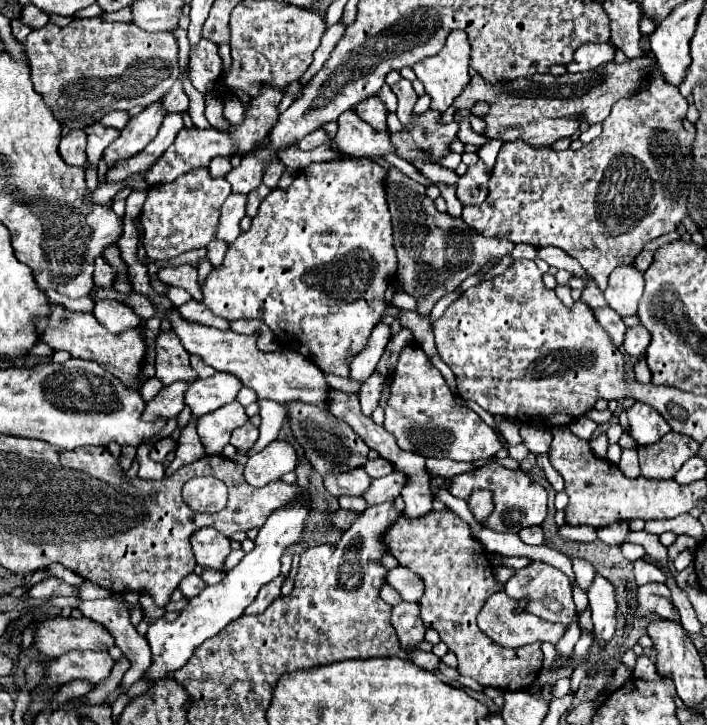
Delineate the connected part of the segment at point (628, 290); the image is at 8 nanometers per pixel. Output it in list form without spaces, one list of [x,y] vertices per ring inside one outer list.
[[[620,267],[618,271],[614,271],[614,275],[610,275],[610,283],[604,291],[604,297],[616,313],[620,313],[622,317],[630,317],[638,311],[638,299],[642,297],[642,291],[642,273],[632,267]]]

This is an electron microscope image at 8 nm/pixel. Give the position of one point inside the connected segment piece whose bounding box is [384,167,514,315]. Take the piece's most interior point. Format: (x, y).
(436, 252)

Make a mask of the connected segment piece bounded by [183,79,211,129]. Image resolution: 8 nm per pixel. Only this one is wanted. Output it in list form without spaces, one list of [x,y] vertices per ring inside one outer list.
[[[184,79],[183,87],[189,98],[188,111],[194,126],[201,129],[208,129],[211,125],[204,115],[205,94],[198,92],[189,79]]]

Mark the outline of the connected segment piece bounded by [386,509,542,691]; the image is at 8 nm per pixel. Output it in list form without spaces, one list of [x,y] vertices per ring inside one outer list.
[[[450,509],[446,511],[432,511],[430,515],[422,517],[422,519],[398,519],[398,523],[394,523],[394,527],[386,533],[386,545],[390,545],[392,555],[400,561],[402,567],[408,567],[410,571],[418,573],[424,581],[424,599],[420,599],[420,611],[422,611],[422,621],[426,627],[436,629],[440,633],[440,639],[448,645],[448,649],[458,657],[458,673],[460,675],[468,675],[472,679],[476,679],[480,685],[486,687],[498,687],[498,689],[510,689],[510,691],[522,691],[528,689],[534,683],[534,677],[540,673],[538,663],[542,661],[542,651],[540,651],[540,643],[532,643],[532,645],[524,645],[518,649],[508,649],[502,647],[498,643],[494,643],[490,637],[486,637],[478,625],[476,625],[476,615],[478,615],[478,607],[482,607],[482,603],[486,601],[488,595],[492,595],[498,589],[504,589],[504,585],[496,583],[494,579],[494,571],[492,565],[488,561],[488,553],[484,551],[484,547],[472,537],[470,527]]]

